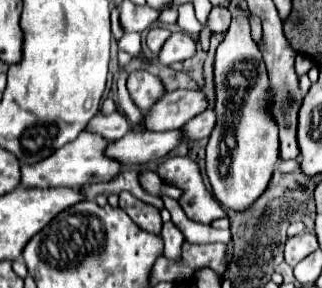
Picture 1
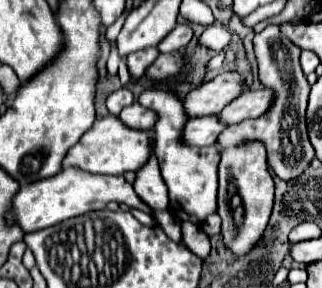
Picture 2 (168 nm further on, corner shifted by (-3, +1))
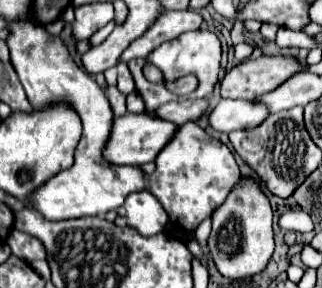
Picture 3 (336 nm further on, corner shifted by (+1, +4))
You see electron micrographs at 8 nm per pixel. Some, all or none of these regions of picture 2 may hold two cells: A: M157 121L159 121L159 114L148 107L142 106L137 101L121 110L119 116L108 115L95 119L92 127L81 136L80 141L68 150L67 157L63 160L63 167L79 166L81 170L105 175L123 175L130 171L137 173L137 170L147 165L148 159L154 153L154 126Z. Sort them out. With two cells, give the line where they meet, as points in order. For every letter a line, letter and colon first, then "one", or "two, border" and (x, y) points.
A: two, border (119, 116), (126, 125), (137, 129), (153, 129)

